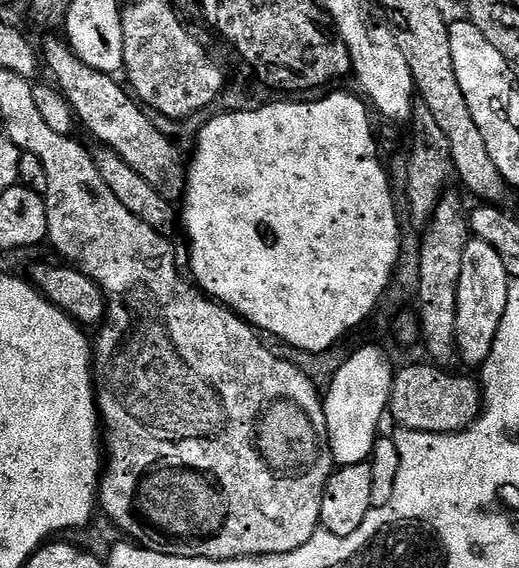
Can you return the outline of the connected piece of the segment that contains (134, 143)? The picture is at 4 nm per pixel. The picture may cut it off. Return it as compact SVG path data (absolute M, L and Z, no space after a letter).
M56 37L45 38L48 40L44 43L44 51L42 47L42 63L43 66L44 63L48 66L49 73L56 78L54 80L55 86L66 97L66 101L70 101L79 126L85 127L97 139L95 141L97 144L109 147L114 153L118 153L122 157L122 161L126 161L126 165L130 165L130 169L134 169L134 173L138 173L138 177L150 181L150 185L154 185L154 189L158 189L158 193L162 193L162 197L173 201L183 200L186 188L185 160L180 160L179 149L152 124L153 116L146 113L145 108L123 86L120 88L112 80L115 78L109 72L99 71L86 65L76 56L63 38L52 38Z

